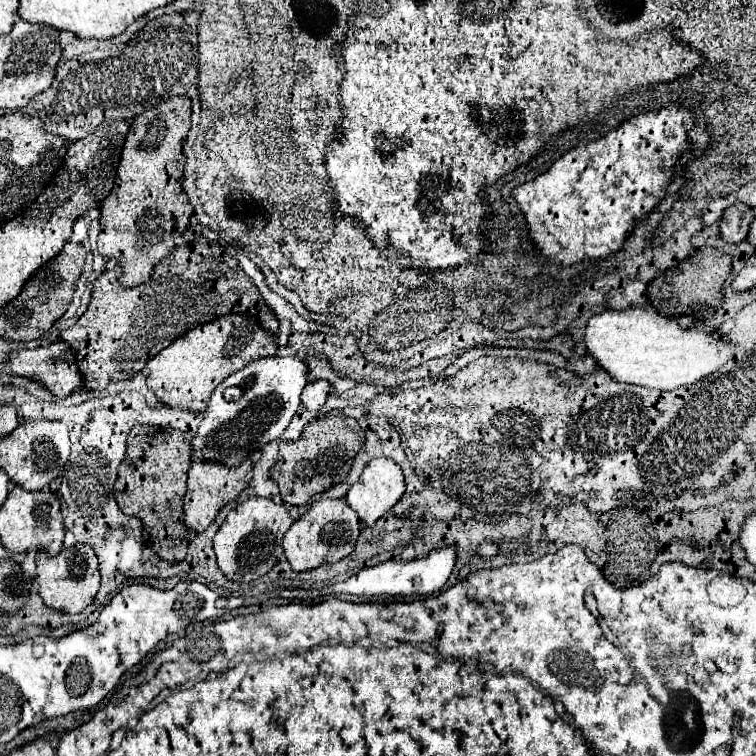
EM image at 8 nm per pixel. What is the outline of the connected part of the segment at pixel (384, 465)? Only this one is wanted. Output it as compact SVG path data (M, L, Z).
M375 458L361 478L349 488L347 504L359 514L361 522L373 526L405 494L401 468L389 458Z

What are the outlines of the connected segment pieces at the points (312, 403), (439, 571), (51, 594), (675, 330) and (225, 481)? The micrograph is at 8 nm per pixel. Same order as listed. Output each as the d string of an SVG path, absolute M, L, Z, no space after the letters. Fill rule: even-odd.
M315 380L315 382L309 382L301 394L301 404L303 408L307 410L319 410L323 406L323 402L327 400L329 396L329 390L331 390L331 384L325 382L325 380Z
M447 546L441 550L433 550L427 558L409 560L409 562L381 562L373 568L365 568L359 574L351 576L345 582L337 582L327 588L329 594L355 594L355 596L375 596L375 594L431 594L441 590L443 584L449 580L449 574L455 566L455 548Z
M77 544L71 550L61 550L57 558L47 558L47 554L37 554L35 580L39 582L39 596L43 604L51 610L61 610L63 614L83 612L95 598L99 590L99 568L97 556L91 546Z
M649 308L605 310L593 316L585 330L589 354L605 368L613 380L649 386L657 390L675 390L699 382L703 376L719 370L733 352L733 346L711 332L679 328L675 318L661 316Z
M247 458L247 462L243 462L237 468L227 468L227 466L217 466L217 464L209 464L209 462L193 462L191 470L189 470L189 478L187 478L187 494L183 498L183 512L185 512L185 526L191 532L201 534L201 530L205 530L215 516L219 514L219 510L235 500L247 486L251 480L251 472L253 464Z

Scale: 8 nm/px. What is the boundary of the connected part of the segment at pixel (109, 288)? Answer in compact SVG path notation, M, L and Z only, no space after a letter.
M199 238L199 240L195 240L195 242L189 244L189 246L177 246L177 250L175 250L169 258L165 258L165 262L161 262L161 266L157 268L157 274L153 274L153 282L147 282L145 286L137 286L137 288L129 288L129 290L125 290L121 284L117 284L117 278L119 278L119 276L121 276L121 270L117 270L117 266L105 270L105 272L103 272L103 274L93 282L91 302L89 302L85 314L75 322L75 326L71 326L71 328L67 328L67 330L63 330L63 332L59 334L59 338L61 338L63 342L67 342L67 344L75 350L75 358L77 358L77 366L79 366L79 374L81 374L81 378L83 378L81 390L103 390L103 388L107 388L109 382L119 382L119 380L133 378L135 374L139 374L139 372L145 368L147 360L151 360L155 354L159 354L163 348L167 348L173 340L177 340L177 338L183 336L185 332L193 330L195 326L201 326L201 324L213 322L213 320L217 320L217 318L221 318L221 316L225 316L225 314L251 314L251 316L257 316L257 318L259 318L259 324L279 340L279 322L277 322L275 318L265 318L265 316L263 316L265 308L261 308L261 312L257 312L257 314L253 312L253 310L257 308L257 304L261 302L261 294L257 292L253 280L251 280L251 278L241 270L237 258L229 256L229 254L225 252L223 246L219 246L219 244L215 244L215 242L209 242L207 238Z

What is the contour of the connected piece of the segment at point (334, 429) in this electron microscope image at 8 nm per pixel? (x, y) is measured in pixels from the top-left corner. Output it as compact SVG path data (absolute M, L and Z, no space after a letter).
M331 410L321 418L313 418L313 422L305 426L301 438L293 442L279 442L279 460L271 470L271 478L277 482L283 502L291 506L303 506L315 494L343 482L363 444L365 432L341 410Z

